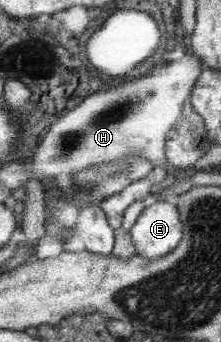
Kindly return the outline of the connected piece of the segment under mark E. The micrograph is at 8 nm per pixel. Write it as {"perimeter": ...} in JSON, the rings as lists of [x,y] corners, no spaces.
{"perimeter":[[[150,201],[148,208],[141,214],[137,223],[130,229],[136,253],[156,260],[169,255],[184,239],[184,222],[175,201]]]}

